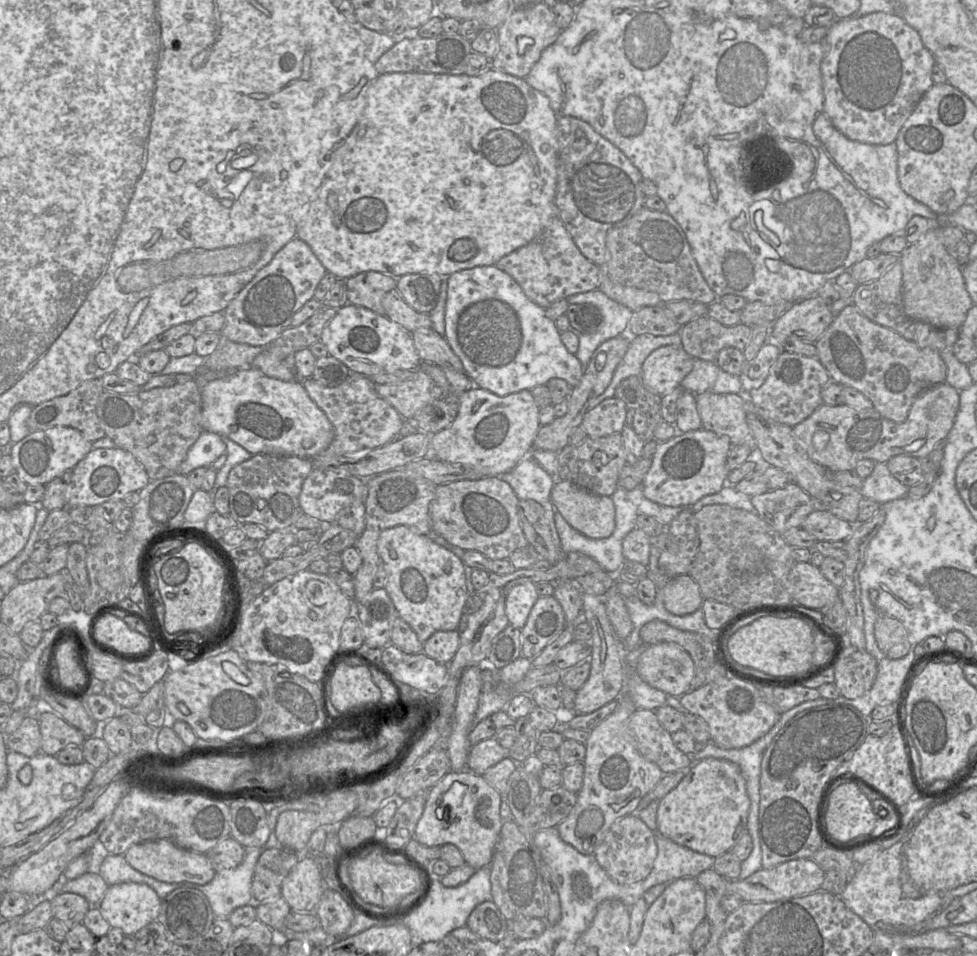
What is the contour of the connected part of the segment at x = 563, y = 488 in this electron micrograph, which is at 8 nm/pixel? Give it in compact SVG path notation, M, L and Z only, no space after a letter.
M557 480L550 494L554 509L584 536L604 539L615 529L615 506L611 497L599 496L567 480Z

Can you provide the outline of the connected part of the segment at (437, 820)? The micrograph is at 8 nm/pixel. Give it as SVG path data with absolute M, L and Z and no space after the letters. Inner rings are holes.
M468 769L450 771L427 792L424 811L413 839L427 847L451 843L459 848L465 863L475 870L490 866L503 823L501 801L500 792L483 775Z

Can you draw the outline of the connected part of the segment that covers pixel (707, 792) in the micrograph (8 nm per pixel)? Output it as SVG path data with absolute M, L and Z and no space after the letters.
M706 758L692 765L679 784L660 801L657 831L695 852L718 857L728 852L746 828L750 800L739 767L728 760Z

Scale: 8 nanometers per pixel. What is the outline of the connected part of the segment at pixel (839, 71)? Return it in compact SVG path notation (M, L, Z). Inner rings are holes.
M874 12L861 17L851 16L844 19L835 19L830 25L827 35L820 42L825 42L826 45L826 53L820 65L823 89L823 106L826 115L834 127L850 140L861 143L888 145L895 142L904 123L913 113L923 95L933 85L932 68L936 64L936 60L932 52L925 46L919 33L909 26L898 13Z

